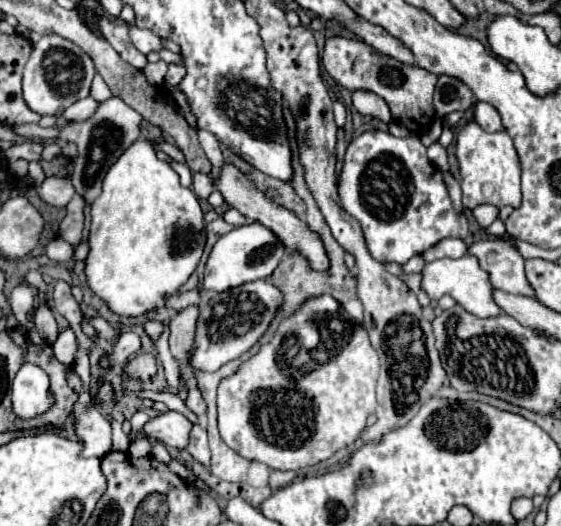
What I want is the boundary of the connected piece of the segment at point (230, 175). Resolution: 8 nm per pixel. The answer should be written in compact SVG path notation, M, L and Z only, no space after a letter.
M224 165L224 167L222 167L222 175L220 175L220 179L218 179L216 183L214 183L214 181L210 179L210 175L206 175L206 173L194 173L194 185L192 185L192 187L194 187L194 193L196 193L200 199L208 199L208 195L210 195L214 189L218 189L218 191L224 195L224 199L226 199L226 203L228 203L230 207L238 209L238 211L240 211L242 215L246 215L250 221L258 221L258 223L262 223L264 227L268 227L270 231L274 231L274 233L278 235L278 239L280 239L286 247L300 251L300 253L310 261L310 265L312 265L316 271L326 271L326 269L328 269L330 263L328 263L328 257L326 257L326 251L324 251L324 245L322 245L320 237L318 237L316 233L312 233L292 211L284 209L282 205L270 201L264 193L260 193L260 191L254 187L254 183L248 181L246 175L244 175L242 171L238 171L234 165Z

